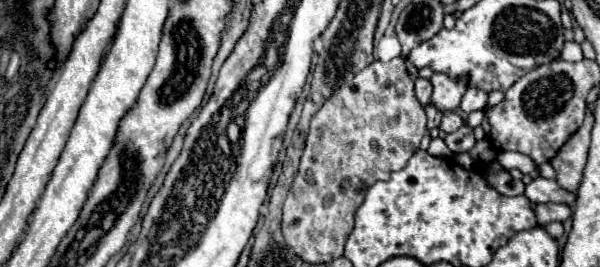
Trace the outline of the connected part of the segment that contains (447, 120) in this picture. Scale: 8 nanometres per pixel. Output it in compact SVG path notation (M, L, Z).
M454 111L452 113L448 113L448 115L444 115L442 117L442 125L440 125L440 129L442 131L446 131L446 133L452 133L452 131L456 131L456 129L460 129L462 127L462 117L460 115L456 115Z

